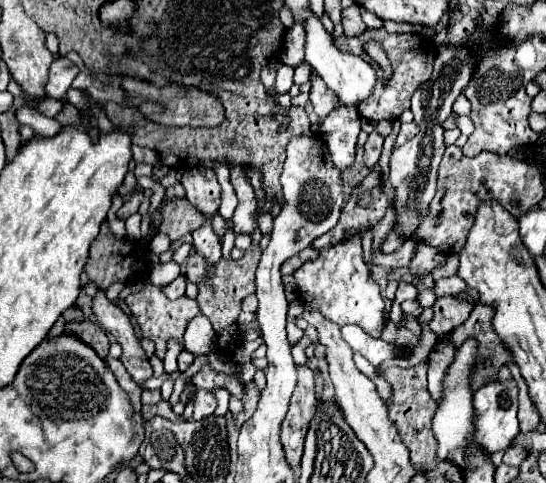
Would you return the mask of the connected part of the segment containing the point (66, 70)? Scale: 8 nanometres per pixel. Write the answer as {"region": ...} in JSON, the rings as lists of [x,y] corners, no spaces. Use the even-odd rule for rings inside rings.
{"region":[[[56,57],[50,67],[50,81],[46,85],[48,97],[64,99],[76,75],[78,75],[78,67],[72,61],[68,61],[66,57]]]}

